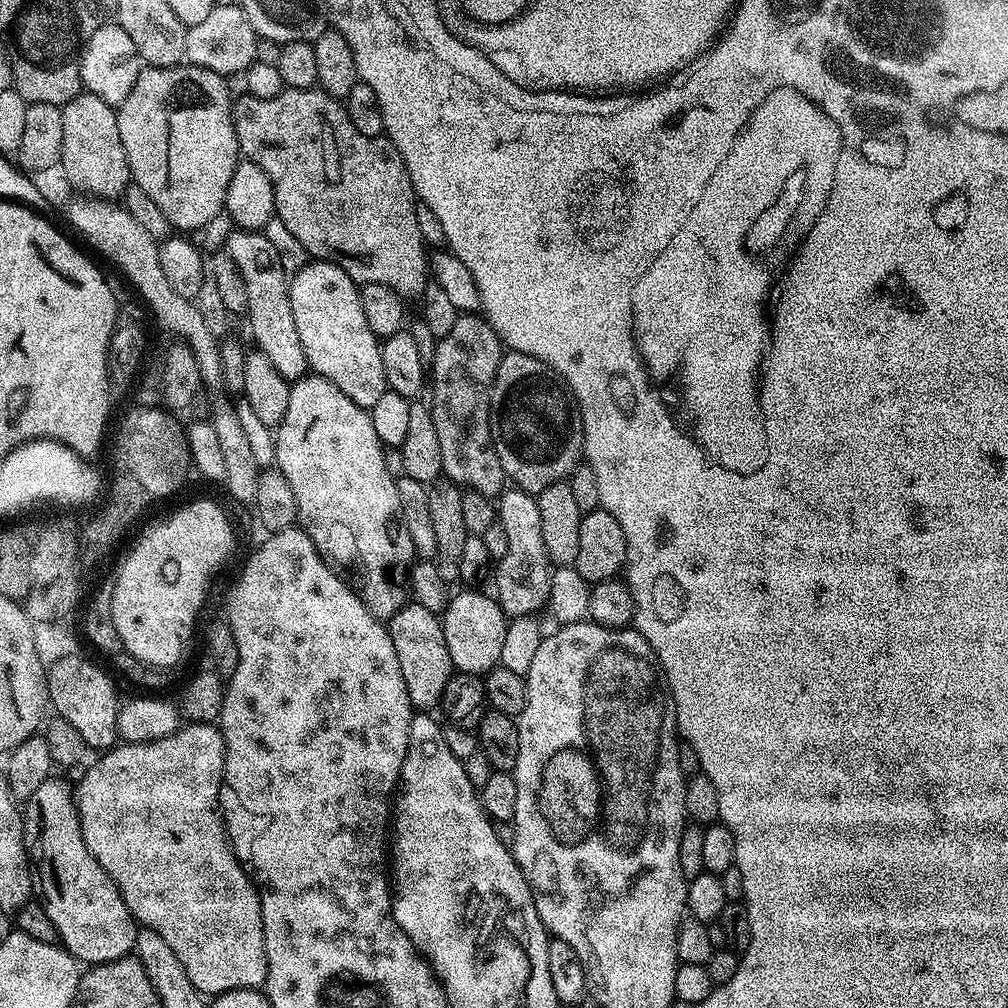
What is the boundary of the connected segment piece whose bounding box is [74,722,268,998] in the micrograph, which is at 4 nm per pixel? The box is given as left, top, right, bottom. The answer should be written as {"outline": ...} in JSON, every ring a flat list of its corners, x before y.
{"outline":[[185,723,177,728,174,734,170,734,166,738,158,738,154,742,146,742,145,744,130,744,127,742,117,743,115,746,107,749,103,753,101,760,96,760,89,766,84,777,77,783,74,788,76,797,76,809,80,815,80,825,82,826,82,838,86,842,86,850,90,850,90,854,94,854,94,858,98,858,98,866,102,866,102,870,106,870,106,874,110,874,110,878,118,886,118,890,122,894,122,898,126,902,126,906,132,911,132,917,136,919,137,925,149,928,150,930,158,930,158,934,162,934,163,940,170,945,170,950,174,950,174,954,178,958,178,962,182,962,182,970,186,970,186,978,190,978,190,982,196,987,197,992,208,998,215,998,222,992,233,992,239,988,255,988,259,989,266,978,266,970,268,963,266,962,266,942,264,941,264,923,262,922,262,910,260,909,260,894,257,885,251,876,248,875,245,867,237,858,236,853,232,850,232,845,228,839,225,821,220,821,220,788,222,792,222,781,224,779,224,739,216,724,194,724]]}

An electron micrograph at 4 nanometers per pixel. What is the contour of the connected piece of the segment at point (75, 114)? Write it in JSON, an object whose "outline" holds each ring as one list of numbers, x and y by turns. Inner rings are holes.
{"outline":[[84,90,81,91,80,95,75,96,71,102,63,105,60,113,62,114,62,154,60,155,59,167,64,168,65,178,78,191,84,192,80,194,88,198,99,198,103,201,112,202,123,197,124,189,129,187,130,177,126,150,122,146,122,138,118,134,116,108,102,102,102,98,98,98,93,92]]}

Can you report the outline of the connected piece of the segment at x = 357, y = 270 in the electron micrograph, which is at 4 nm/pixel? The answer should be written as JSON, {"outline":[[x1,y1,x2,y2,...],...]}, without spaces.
{"outline":[[316,86,306,89,285,87,284,91,278,94,278,98,270,98,269,100,263,100,249,94,242,96,241,100,239,97,234,104,236,137,240,143,241,157,254,162,258,166,262,166,262,170,266,170,274,190,275,217,281,219,286,224,287,229,294,234,294,237,298,238,299,242,302,242,307,255,336,264,358,286,362,284,390,286,390,290,394,290,408,302,412,302,412,299,415,301,417,298,422,297,424,293,427,293,430,288,430,273,426,247,424,248,424,236,420,233,420,220,416,217,418,199,415,190,412,188,403,159,388,137,385,135,367,136,366,134,358,134,358,130,354,130,354,122,350,122,348,112,344,108,343,103,339,99,328,96,327,93,321,91]]}

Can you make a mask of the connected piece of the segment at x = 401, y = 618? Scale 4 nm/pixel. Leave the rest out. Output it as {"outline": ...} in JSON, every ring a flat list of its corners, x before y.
{"outline":[[408,602,386,621,386,627,390,642,394,642,394,654,398,654,398,666,402,666,402,682,406,682,406,694,410,694,413,709,432,710,443,701,446,684,454,674,441,617,426,610,426,606]]}

